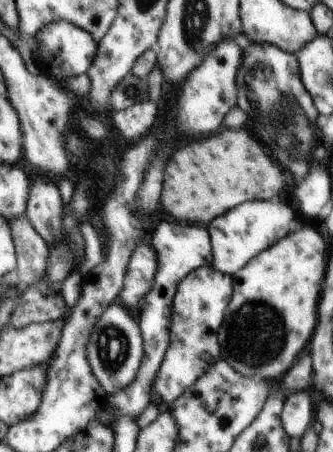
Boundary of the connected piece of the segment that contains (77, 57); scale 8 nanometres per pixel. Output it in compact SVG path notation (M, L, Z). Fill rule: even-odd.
M65 20L46 24L35 38L43 50L47 72L55 70L53 60L59 56L59 74L75 76L86 74L95 56L95 44L91 34Z

